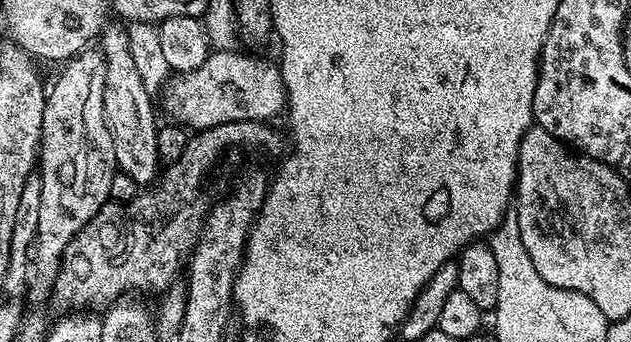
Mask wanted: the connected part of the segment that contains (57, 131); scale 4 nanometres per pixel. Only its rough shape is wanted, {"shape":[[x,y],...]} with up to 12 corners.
{"shape":[[105,58],[49,85],[32,268],[49,281],[110,200]]}

